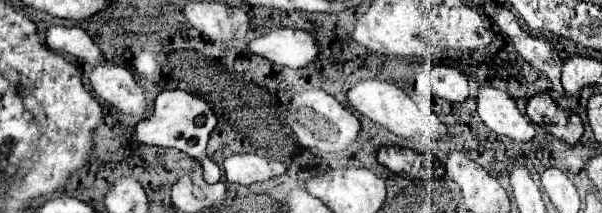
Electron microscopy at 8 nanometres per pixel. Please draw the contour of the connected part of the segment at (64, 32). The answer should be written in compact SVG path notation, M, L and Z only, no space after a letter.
M47 26L45 28L45 40L47 46L55 52L67 52L73 56L79 56L79 60L83 60L85 64L95 64L95 62L103 62L103 54L101 50L93 44L93 40L87 36L87 32L83 32L77 26Z

